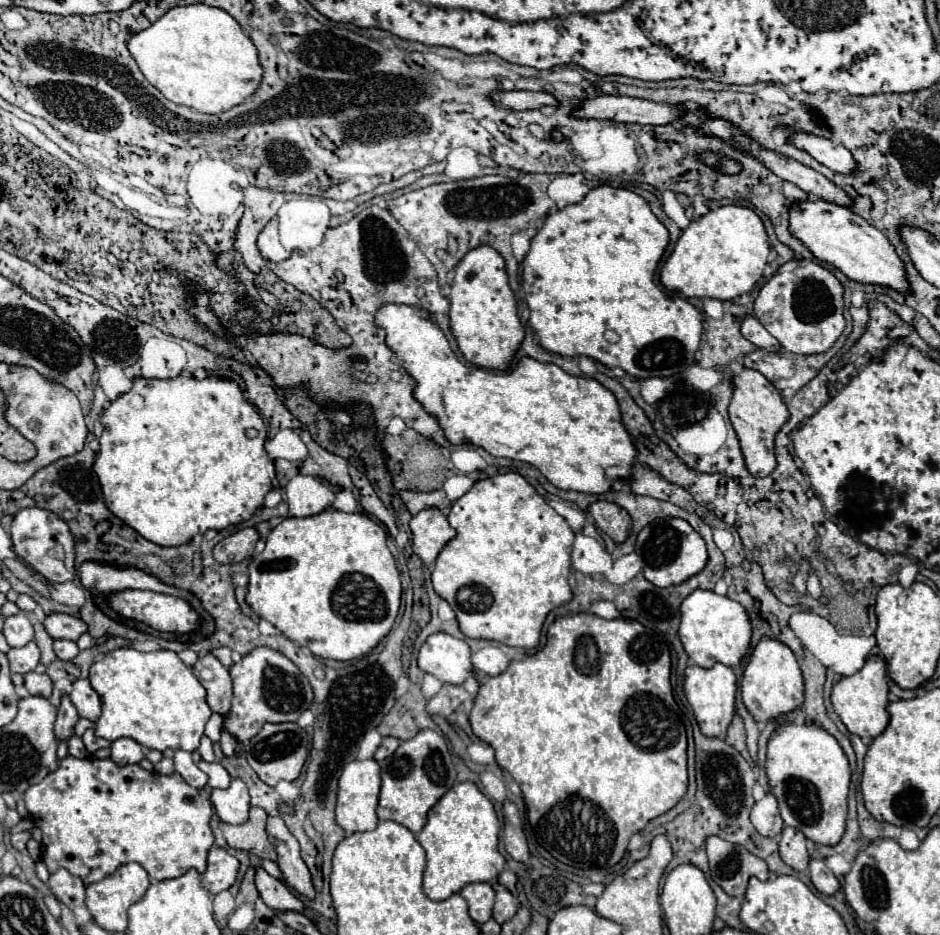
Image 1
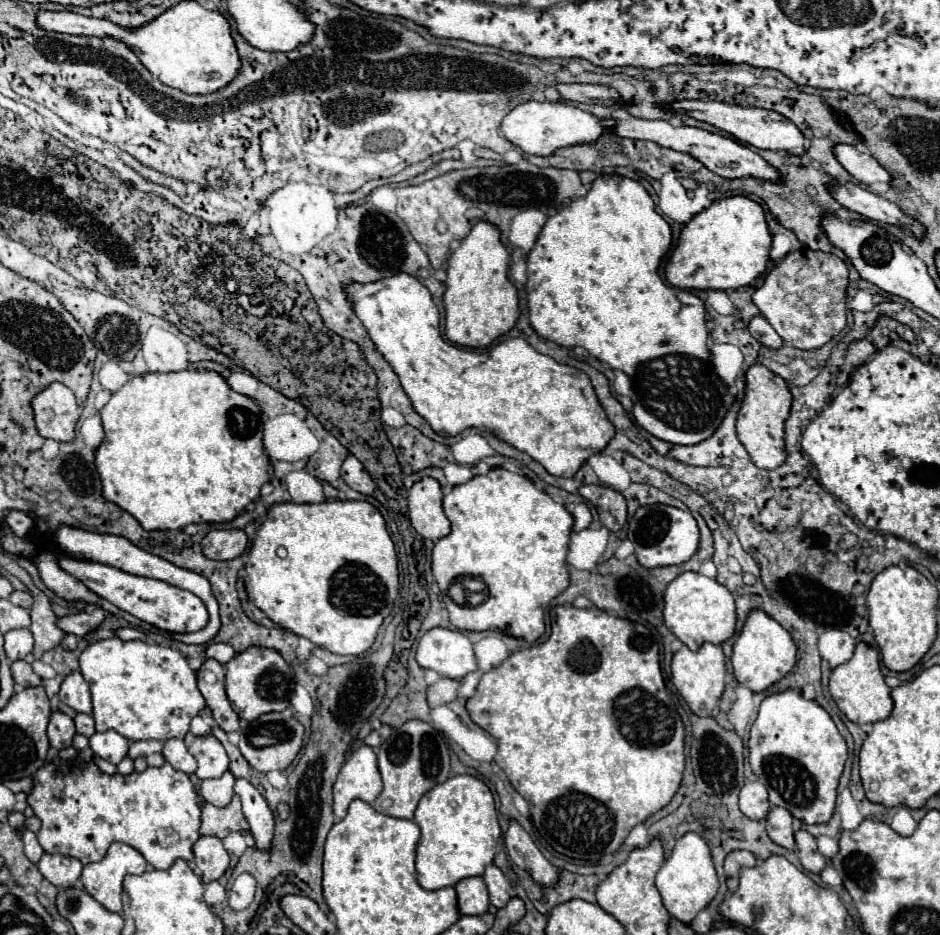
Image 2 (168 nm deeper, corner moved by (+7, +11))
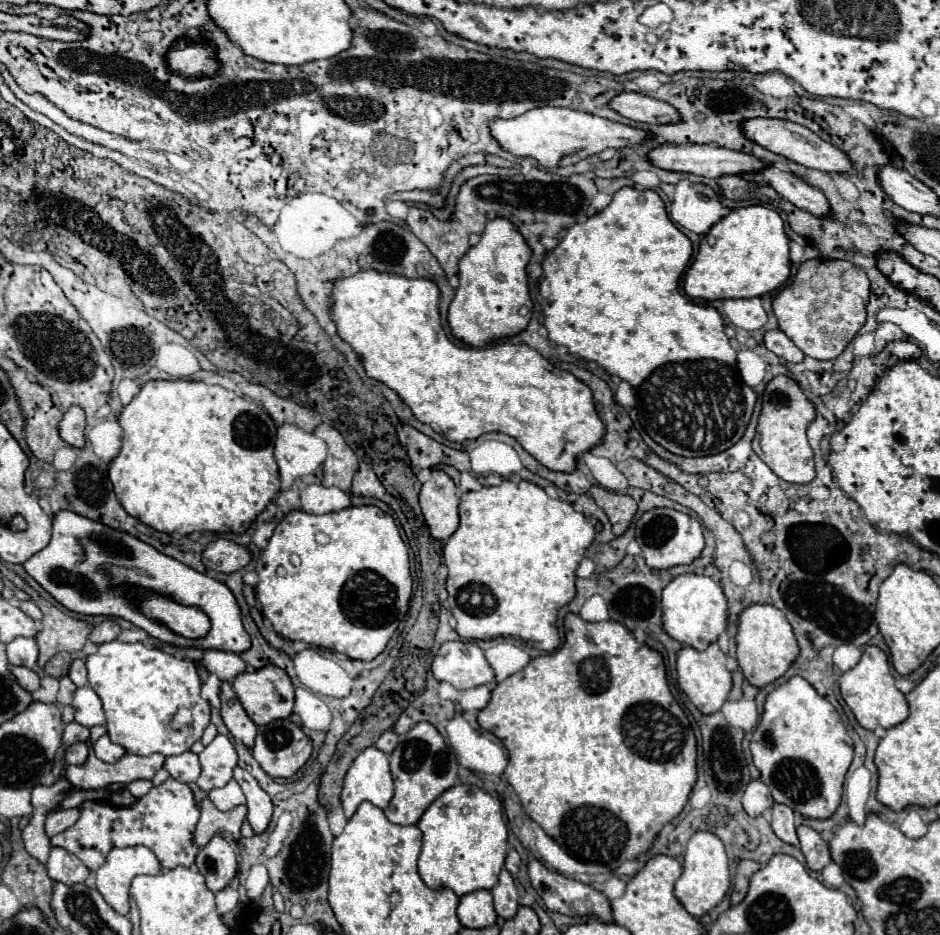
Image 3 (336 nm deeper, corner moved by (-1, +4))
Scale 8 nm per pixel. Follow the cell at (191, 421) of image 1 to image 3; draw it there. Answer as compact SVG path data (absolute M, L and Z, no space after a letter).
M150 380L142 386L140 394L134 396L134 400L122 408L118 416L118 424L122 426L122 450L120 454L110 462L110 482L114 486L114 494L120 500L122 508L132 514L134 518L140 518L146 526L166 532L166 534L192 534L192 532L236 532L242 534L250 528L250 524L258 518L258 514L274 500L274 496L280 492L280 476L278 466L274 460L274 440L276 440L276 426L268 412L258 406L256 402L238 396L236 392L230 392L222 386L212 386L206 382L192 382L192 380Z

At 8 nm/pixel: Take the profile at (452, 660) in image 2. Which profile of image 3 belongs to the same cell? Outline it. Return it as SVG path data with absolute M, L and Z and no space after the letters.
M468 640L444 642L432 660L432 674L436 680L450 682L458 690L494 682L492 668L484 658L482 648Z

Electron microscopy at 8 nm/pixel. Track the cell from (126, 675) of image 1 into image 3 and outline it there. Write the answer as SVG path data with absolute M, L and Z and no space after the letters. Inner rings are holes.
M114 640L100 644L98 652L88 656L86 668L88 682L104 704L110 740L132 754L182 754L200 740L204 728L210 724L210 704L200 698L200 676L188 658L176 658L156 648L146 648L140 642L126 644ZM180 708L192 712L192 736L184 744L174 744L168 736L168 726Z

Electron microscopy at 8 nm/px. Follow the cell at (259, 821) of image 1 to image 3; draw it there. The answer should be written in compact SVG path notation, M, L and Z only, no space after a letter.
M210 800L200 802L202 816L194 832L194 842L202 848L212 836L220 834L228 842L240 840L240 826L246 820L246 806L238 806L228 812L220 812Z

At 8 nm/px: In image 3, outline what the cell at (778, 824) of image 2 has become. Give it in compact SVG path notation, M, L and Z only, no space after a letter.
M774 804L772 806L772 830L786 844L792 844L796 848L800 846L798 836L796 836L794 812L788 806L784 806L784 804Z

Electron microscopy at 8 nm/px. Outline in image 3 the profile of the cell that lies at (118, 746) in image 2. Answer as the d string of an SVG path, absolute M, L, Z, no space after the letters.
M102 736L102 738L94 744L94 754L96 754L100 760L104 760L104 762L114 764L114 762L118 762L118 760L126 754L126 750L124 750L120 744L110 742L108 736Z

